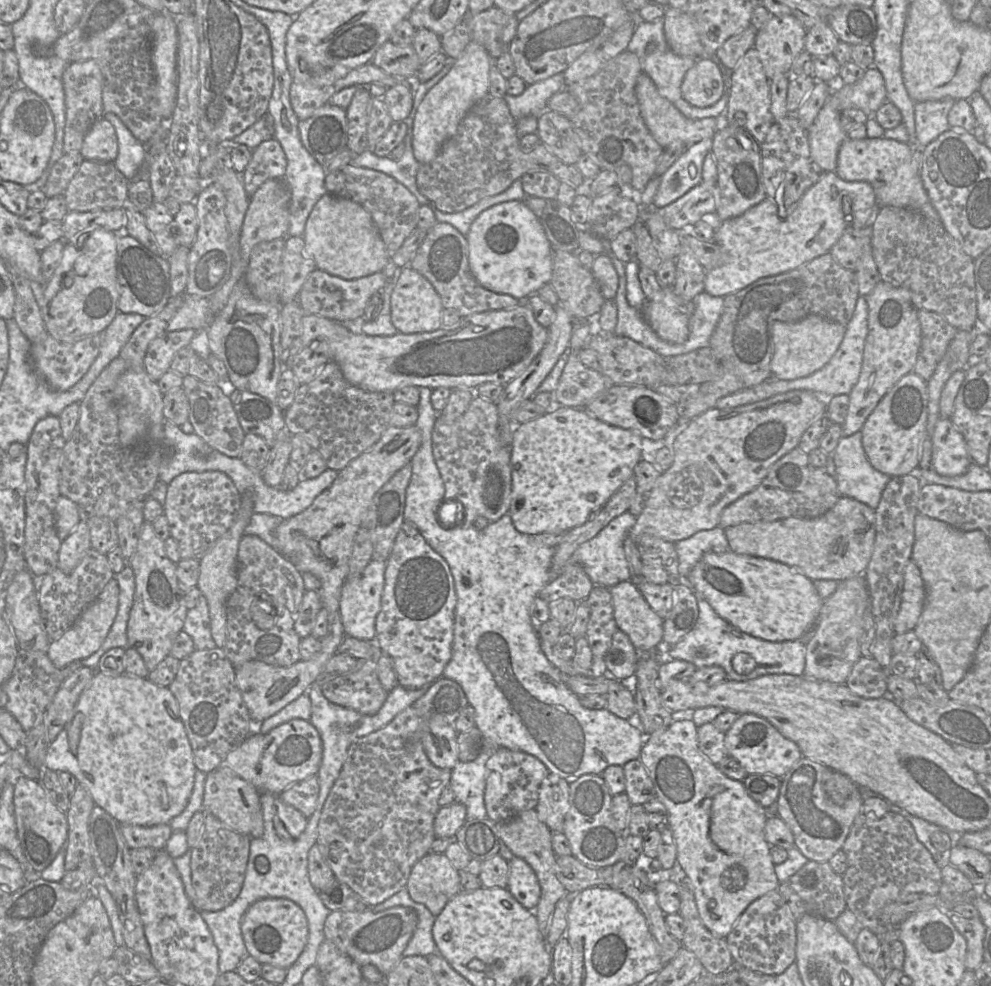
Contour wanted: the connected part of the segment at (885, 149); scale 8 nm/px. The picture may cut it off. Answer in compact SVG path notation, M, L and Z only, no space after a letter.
M847 138L839 148L835 173L847 182L864 181L869 183L876 196L877 208L895 206L913 209L925 215L934 223L941 223L941 218L932 205L920 177L920 170L915 167L912 143L902 143L886 138Z

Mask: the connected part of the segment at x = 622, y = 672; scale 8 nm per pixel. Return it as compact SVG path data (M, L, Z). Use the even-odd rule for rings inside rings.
M617 629L613 635L612 644L604 656L607 672L604 677L622 681L631 678L636 670L639 653L629 636Z

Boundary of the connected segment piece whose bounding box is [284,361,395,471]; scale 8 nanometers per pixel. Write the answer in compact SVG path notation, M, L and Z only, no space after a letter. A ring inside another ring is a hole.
M329 361L311 382L298 386L292 404L284 411L285 429L291 436L304 436L313 450L320 453L329 469L341 471L378 442L391 426L394 403L392 392L369 392L353 386L344 378L338 364Z

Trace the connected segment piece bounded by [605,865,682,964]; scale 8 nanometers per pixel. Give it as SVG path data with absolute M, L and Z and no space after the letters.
M621 865L620 871L612 877L612 883L605 887L620 891L635 902L658 944L663 964L669 962L682 944L668 931L666 915L658 904L655 883L649 880L645 869L636 865Z

